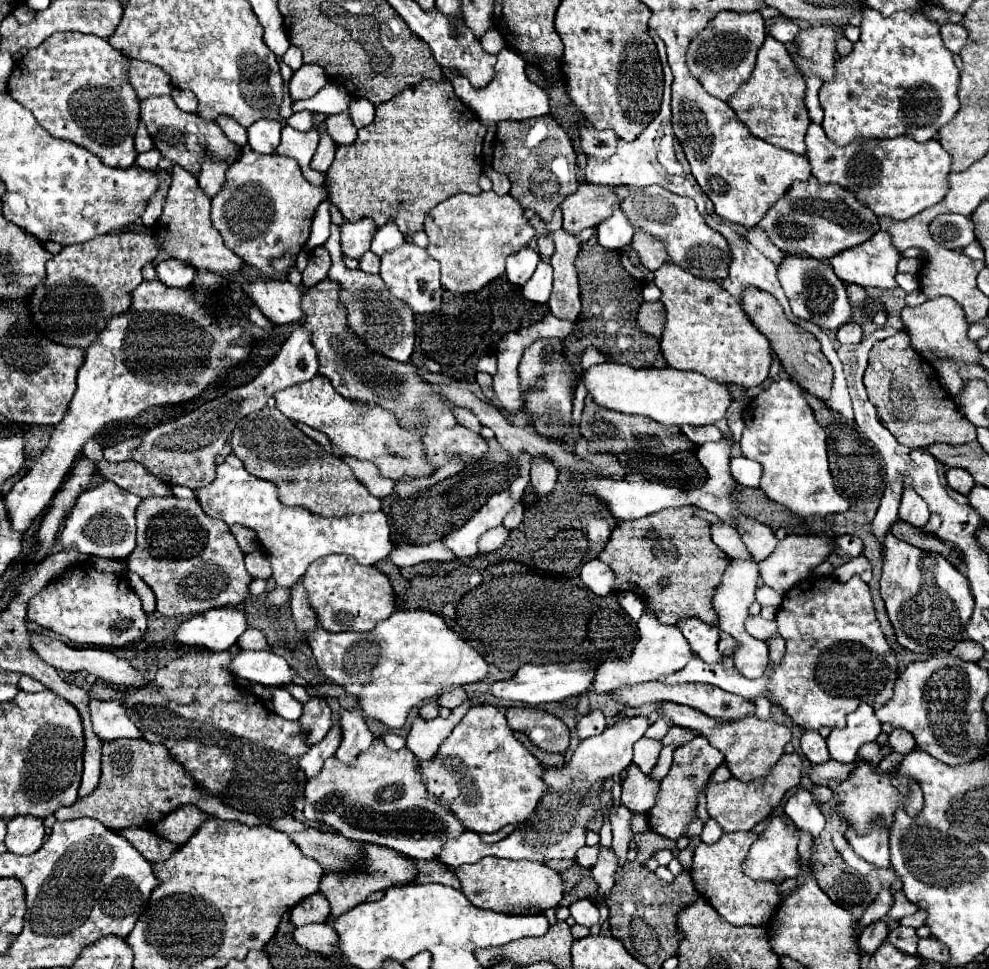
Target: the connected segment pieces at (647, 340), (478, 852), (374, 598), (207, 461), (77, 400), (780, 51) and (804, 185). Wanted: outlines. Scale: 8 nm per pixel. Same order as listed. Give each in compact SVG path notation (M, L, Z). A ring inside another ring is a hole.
M593 235L581 245L581 251L577 255L577 275L583 309L577 319L577 335L565 341L565 357L569 359L569 363L575 363L575 357L581 357L587 347L595 347L615 363L625 363L639 369L663 367L659 339L641 331L635 319L643 303L641 291L647 281L635 279L625 271L625 267L621 265L621 251L603 249L597 241L597 235Z
M641 715L619 717L617 723L607 727L601 735L581 741L579 749L575 749L571 761L565 763L563 769L553 769L553 767L545 769L543 779L549 791L541 799L535 815L525 825L517 827L509 837L505 837L505 841L493 843L493 845L481 841L481 835L465 831L457 839L449 839L449 843L445 843L439 855L439 861L457 869L467 863L477 863L479 859L487 855L505 857L505 859L529 859L529 861L539 861L539 863L547 859L575 859L575 853L585 845L587 823L595 815L597 807L600 807L603 792L602 781L605 777L613 777L615 773L621 773L631 763L633 743L645 735L649 725L651 725L649 717L641 717ZM596 785L599 785L597 789L594 788ZM591 787L592 801L587 805L581 805L585 793Z
M325 555L313 561L301 581L319 625L331 633L371 631L377 621L395 611L395 593L389 579L375 567L359 565L351 555Z
M305 325L295 327L289 339L283 343L279 355L247 385L235 387L225 395L207 401L205 405L185 413L183 417L157 425L149 429L143 437L143 443L133 451L133 461L147 467L157 479L173 485L185 485L189 489L203 487L215 479L215 457L227 443L231 431L235 429L237 421L253 411L259 411L267 405L267 399L289 385L303 383L317 375L319 359L317 349L311 343L311 335Z
M159 279L143 281L131 293L131 307L125 313L111 317L105 329L97 335L95 343L85 351L85 361L79 369L77 391L65 413L63 421L53 427L47 449L35 459L29 473L13 485L13 489L5 495L5 509L9 515L9 523L15 533L25 533L29 525L41 515L41 511L49 505L57 489L61 487L65 475L69 473L75 457L81 453L83 443L99 433L105 423L131 419L153 405L175 405L185 403L199 397L209 383L213 383L227 367L237 365L249 357L245 347L231 347L229 343L241 337L241 329L237 323L229 331L221 331L215 317L207 313L205 307L193 301L191 289L173 289L165 287Z
M767 37L759 49L757 63L749 81L745 81L745 85L741 85L739 91L727 99L727 105L735 111L737 119L751 131L753 137L787 149L795 155L805 155L805 131L811 125L811 119L803 101L805 81L795 69L787 47L773 37Z
M813 175L807 181L793 183L787 195L767 211L757 227L767 231L773 245L783 253L813 257L817 261L831 259L845 249L861 245L879 231L877 215L869 207L861 205L849 191L831 183L823 185Z

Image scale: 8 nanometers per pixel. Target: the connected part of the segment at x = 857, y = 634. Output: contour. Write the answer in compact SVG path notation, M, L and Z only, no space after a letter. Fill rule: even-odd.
M813 577L793 589L783 597L783 603L777 611L779 635L787 641L785 659L773 667L769 681L769 691L773 701L779 703L785 713L803 729L827 727L845 727L845 715L855 711L855 707L865 701L879 709L893 695L893 683L897 679L897 659L891 647L881 633L879 621L875 617L873 599L869 585L861 577L851 577L847 583L837 581L835 577Z

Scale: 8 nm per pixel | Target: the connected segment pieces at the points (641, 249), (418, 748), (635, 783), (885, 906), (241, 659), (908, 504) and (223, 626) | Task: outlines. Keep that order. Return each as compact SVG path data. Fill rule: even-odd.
M637 231L637 233L633 235L631 247L635 249L635 253L639 255L641 263L643 263L649 271L655 271L655 269L659 269L663 263L669 261L665 249L661 247L661 241L651 239L651 237L645 235L643 231Z
M469 699L455 707L451 717L447 719L419 719L415 717L413 721L413 727L409 731L409 737L407 737L407 749L411 749L415 753L417 759L431 759L431 755L439 749L439 745L445 741L445 737L453 731L453 725L457 725L457 721L467 713L467 709L471 707Z
M631 763L627 767L627 777L623 781L621 803L629 807L633 813L649 813L649 809L655 805L657 793L659 793L659 783L643 775L641 769L635 763Z
M881 889L881 893L877 895L877 899L867 907L865 915L863 915L861 921L857 923L857 935L859 935L859 931L863 931L863 929L869 927L871 923L875 923L877 919L883 919L883 917L887 915L891 903L893 903L893 895L891 895L891 891L889 891L889 889Z
M239 651L229 663L229 671L235 677L243 677L263 685L285 685L291 683L295 673L287 661L273 651Z
M905 487L901 507L899 507L899 519L911 523L913 527L923 527L929 515L931 513L927 509L927 503L911 487Z
M209 609L193 615L175 627L175 641L189 647L203 647L209 651L227 651L237 637L247 629L245 615L237 609Z

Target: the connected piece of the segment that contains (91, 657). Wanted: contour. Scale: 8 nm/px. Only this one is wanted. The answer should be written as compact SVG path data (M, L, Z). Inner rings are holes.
M31 633L31 647L35 649L35 653L51 667L55 667L57 671L71 671L71 673L77 673L77 671L87 671L87 673L93 673L97 679L101 681L109 681L111 685L117 685L121 689L133 689L133 687L143 687L147 681L145 681L145 675L141 675L137 669L131 667L129 661L125 659L119 659L115 657L109 649L99 649L99 647L69 647L67 643L59 641L59 639L53 639L45 633Z

